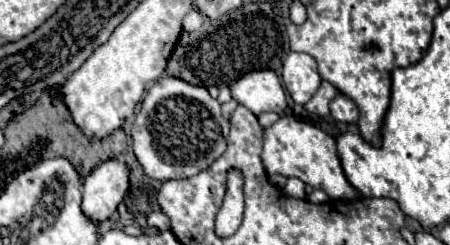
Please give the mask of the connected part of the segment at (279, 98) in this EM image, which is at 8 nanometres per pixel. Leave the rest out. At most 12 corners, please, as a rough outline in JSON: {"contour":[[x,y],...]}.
{"contour":[[273,70],[243,74],[231,96],[255,116],[287,112]]}

